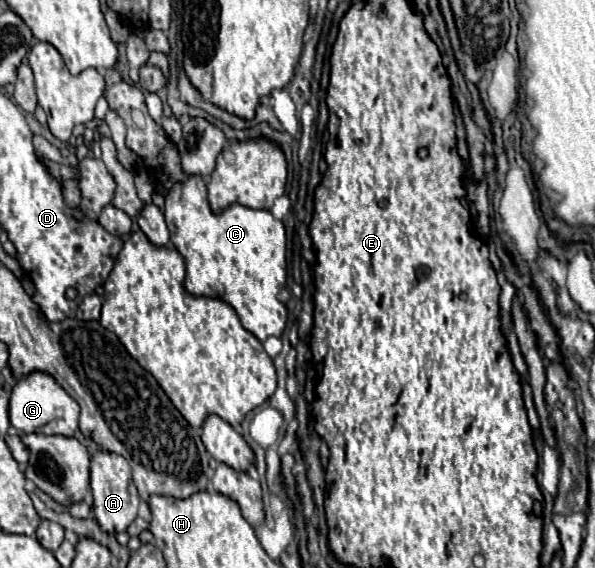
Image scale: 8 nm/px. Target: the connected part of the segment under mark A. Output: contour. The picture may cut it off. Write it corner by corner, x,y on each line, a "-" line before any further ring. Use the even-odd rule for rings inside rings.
97,451
91,457
91,495
93,495
93,507
91,507
93,515
105,533
111,535
123,533
135,521
139,509
139,495
131,479
129,463
123,457
105,451

